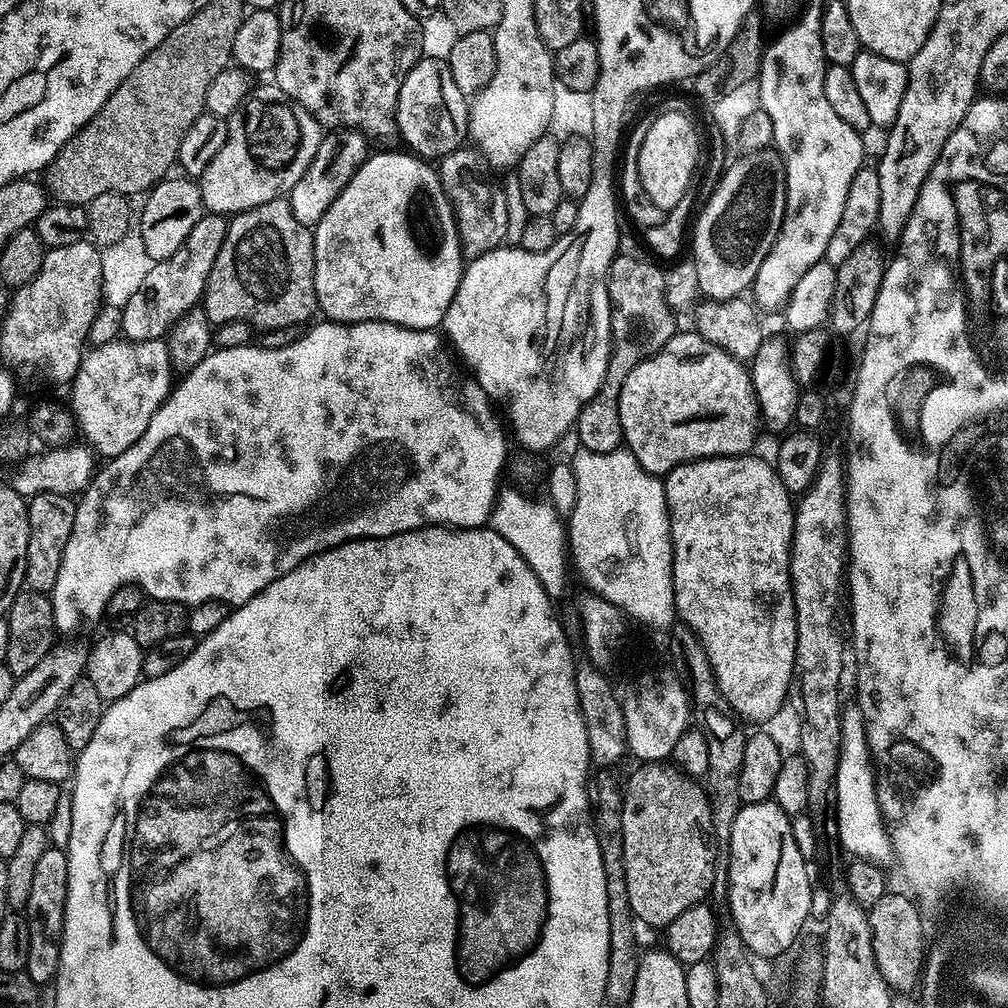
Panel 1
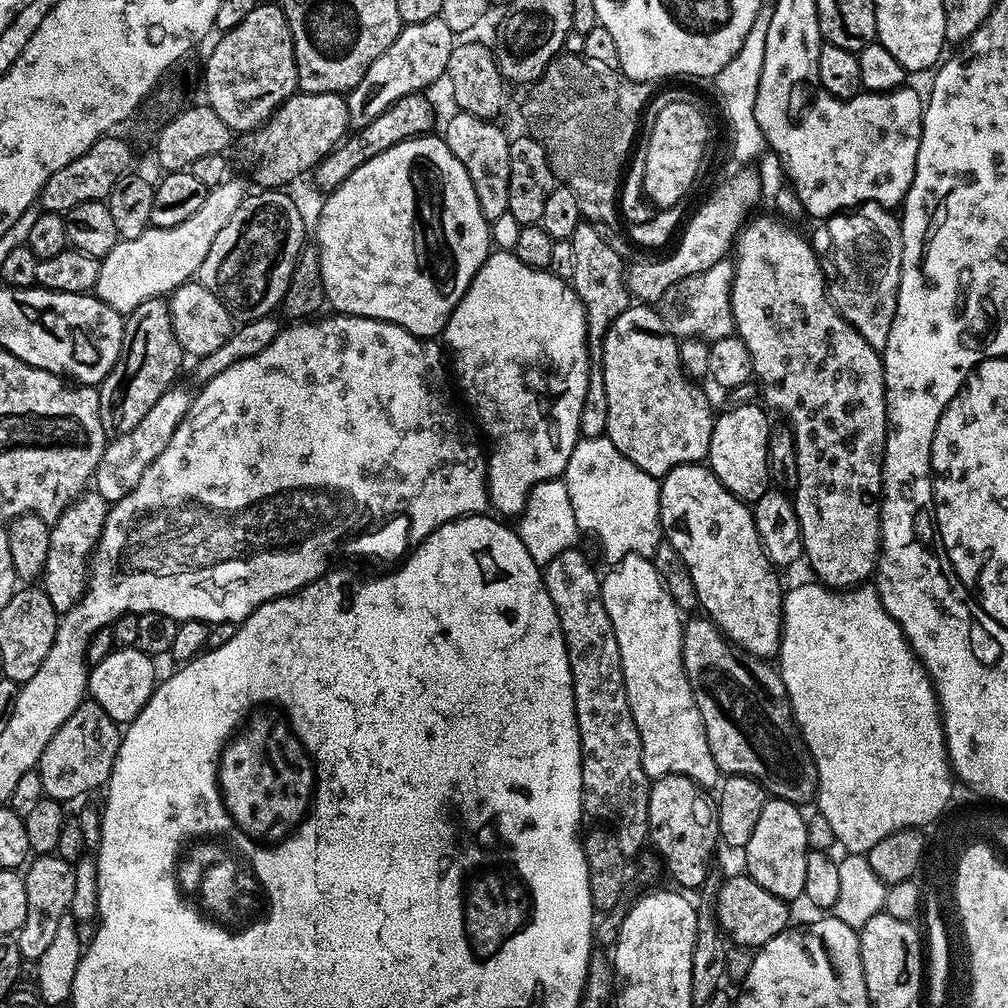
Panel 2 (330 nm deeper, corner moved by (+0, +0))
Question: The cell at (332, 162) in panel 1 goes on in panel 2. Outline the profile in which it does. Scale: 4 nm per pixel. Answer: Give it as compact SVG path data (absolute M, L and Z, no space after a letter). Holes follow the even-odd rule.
M438 18L404 24L398 38L394 38L394 42L390 42L390 46L386 46L374 62L370 62L366 74L362 74L362 82L347 93L349 125L353 129L367 126L378 118L378 114L382 114L382 110L394 106L394 102L428 90L424 88L430 87L439 76L441 79L447 73L453 47L454 34L450 26Z

